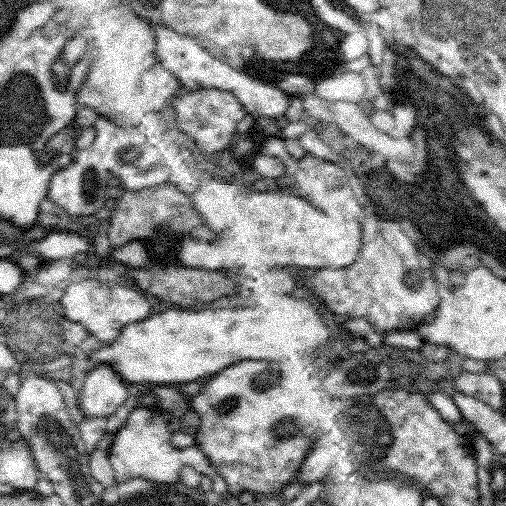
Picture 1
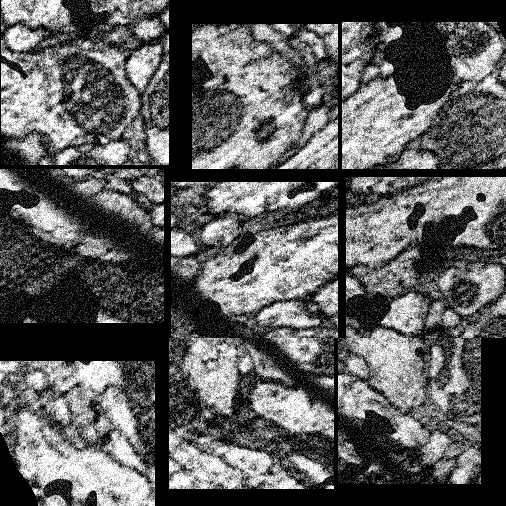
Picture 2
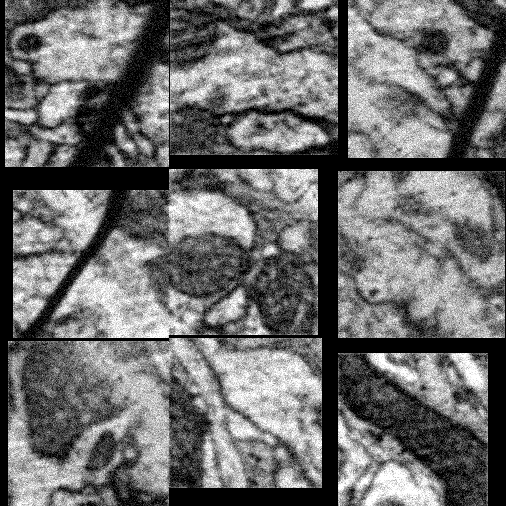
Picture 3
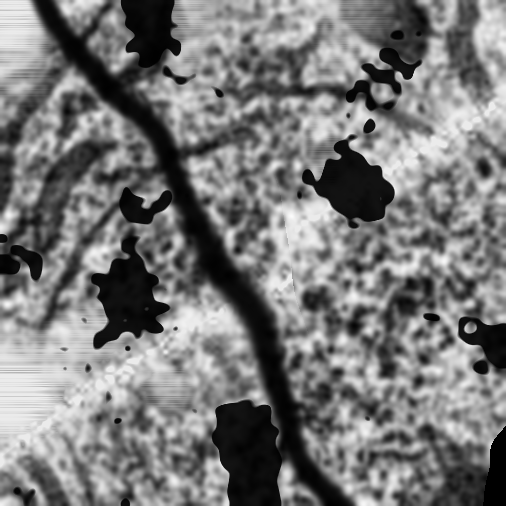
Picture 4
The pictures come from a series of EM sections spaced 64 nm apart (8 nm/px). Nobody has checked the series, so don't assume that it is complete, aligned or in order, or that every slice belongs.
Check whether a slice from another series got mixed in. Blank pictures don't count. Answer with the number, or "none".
4

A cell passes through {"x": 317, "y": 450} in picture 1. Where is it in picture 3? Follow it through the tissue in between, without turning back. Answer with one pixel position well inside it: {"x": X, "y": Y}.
{"x": 231, "y": 309}

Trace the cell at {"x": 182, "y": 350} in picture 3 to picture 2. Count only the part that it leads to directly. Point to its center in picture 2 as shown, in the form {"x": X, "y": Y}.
{"x": 202, "y": 467}

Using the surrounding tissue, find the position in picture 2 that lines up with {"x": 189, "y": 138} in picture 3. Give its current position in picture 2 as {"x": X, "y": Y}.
{"x": 467, "y": 140}

